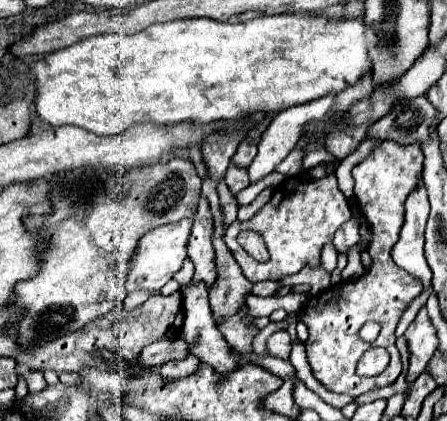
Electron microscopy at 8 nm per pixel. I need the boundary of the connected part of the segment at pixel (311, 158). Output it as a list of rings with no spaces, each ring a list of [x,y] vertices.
[[[321,147],[314,151],[310,151],[310,153],[307,153],[302,161],[302,167],[304,167],[305,170],[309,170],[311,167],[316,167],[321,163],[338,164],[339,162],[340,161],[338,161],[338,159],[330,155],[326,148]]]

